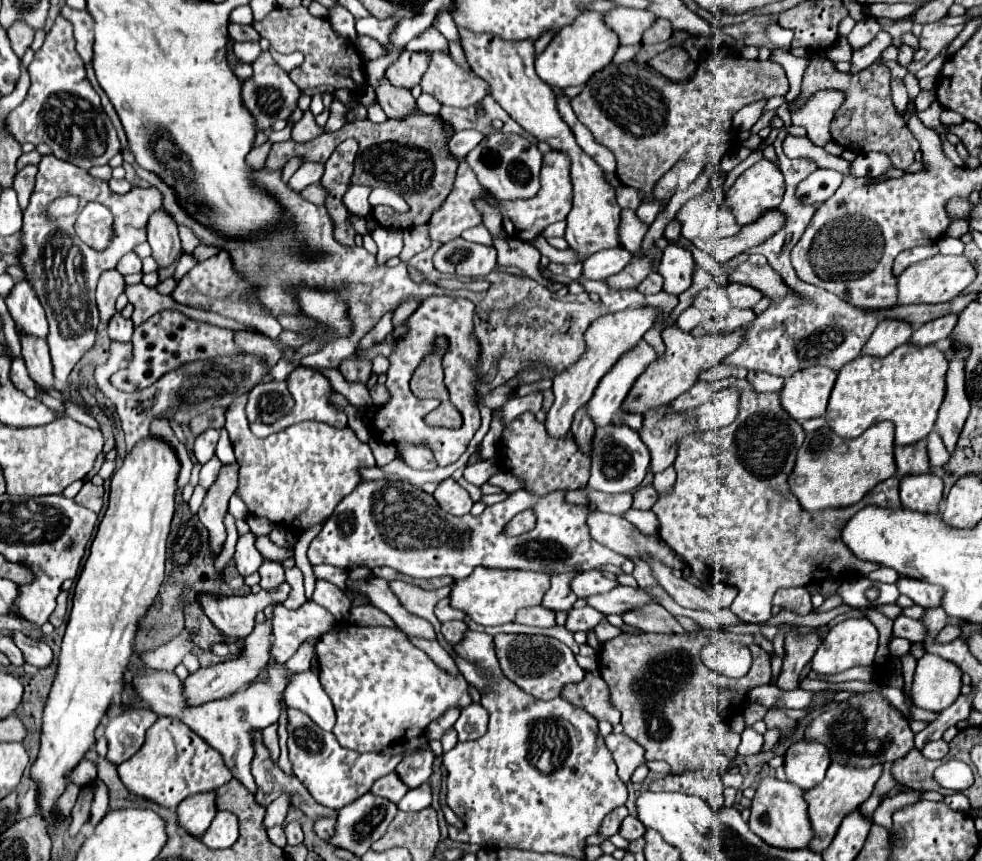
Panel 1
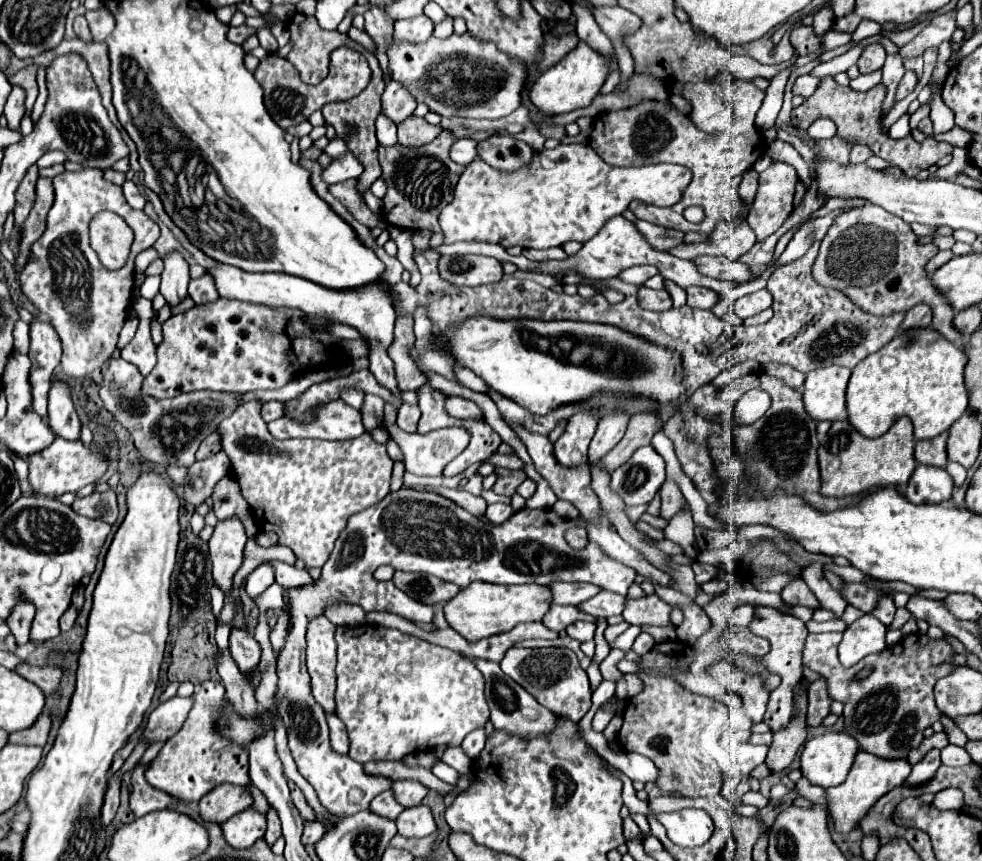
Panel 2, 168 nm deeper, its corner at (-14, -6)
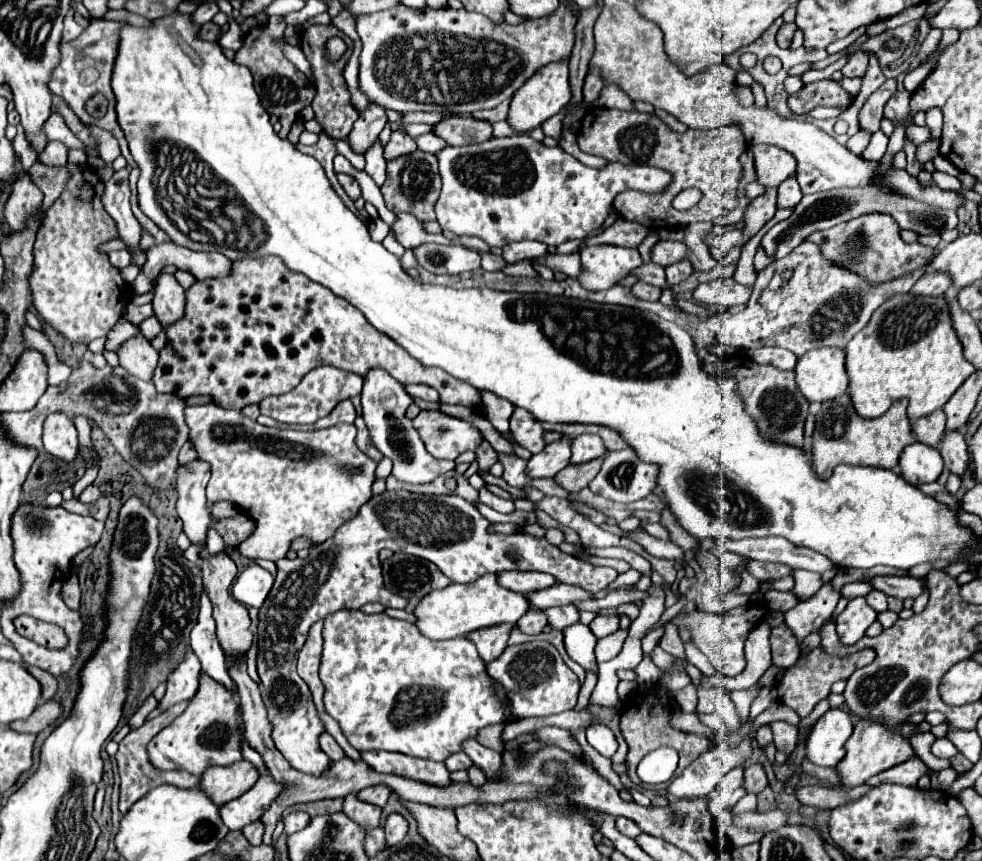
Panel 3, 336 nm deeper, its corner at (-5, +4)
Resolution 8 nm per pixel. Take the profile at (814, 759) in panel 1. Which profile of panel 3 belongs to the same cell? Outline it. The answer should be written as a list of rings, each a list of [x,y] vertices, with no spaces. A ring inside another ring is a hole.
[[[829,709],[811,727],[807,739],[807,759],[815,765],[835,767],[845,755],[845,743],[853,733],[851,715],[843,709]]]

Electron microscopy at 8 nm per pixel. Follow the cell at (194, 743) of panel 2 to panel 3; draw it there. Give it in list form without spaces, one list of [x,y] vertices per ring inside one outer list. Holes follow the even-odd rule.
[[[201,673],[201,685],[197,695],[191,699],[191,705],[151,741],[147,749],[151,763],[157,769],[185,769],[201,775],[209,765],[231,765],[241,761],[243,755],[239,747],[243,743],[243,729],[239,719],[241,713],[235,695],[217,681],[211,681],[207,673]]]

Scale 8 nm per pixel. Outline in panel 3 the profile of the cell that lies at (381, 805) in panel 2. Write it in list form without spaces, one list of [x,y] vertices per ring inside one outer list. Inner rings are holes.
[[[355,793],[345,799],[343,813],[351,821],[355,821],[361,829],[367,829],[367,831],[379,827],[379,821],[381,821],[381,809],[375,809],[375,805],[367,805],[363,801],[355,801]]]

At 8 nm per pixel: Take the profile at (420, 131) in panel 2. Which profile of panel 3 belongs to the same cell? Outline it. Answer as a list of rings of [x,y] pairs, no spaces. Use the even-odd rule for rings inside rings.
[[[395,131],[395,133],[391,133],[391,141],[387,143],[383,157],[385,157],[385,161],[393,161],[397,157],[411,155],[413,151],[415,151],[415,139],[401,131]]]

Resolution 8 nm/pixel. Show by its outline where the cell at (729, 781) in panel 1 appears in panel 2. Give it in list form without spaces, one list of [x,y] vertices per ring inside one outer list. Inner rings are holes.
[[[748,791],[748,793],[744,793],[744,795],[742,795],[742,801],[744,801],[746,805],[754,805],[754,807],[758,807],[758,809],[762,809],[762,807],[768,805],[768,799],[766,799],[760,791]]]

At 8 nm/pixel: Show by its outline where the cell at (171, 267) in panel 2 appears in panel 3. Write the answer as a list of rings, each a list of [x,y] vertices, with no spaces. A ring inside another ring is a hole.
[[[159,275],[153,295],[153,311],[161,327],[173,325],[185,315],[185,289],[175,281],[173,275]]]

